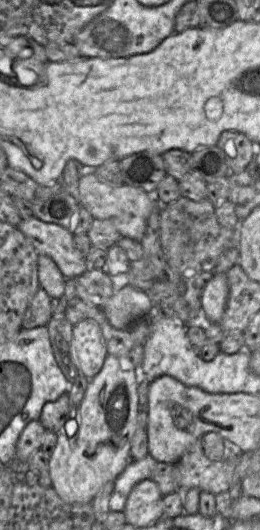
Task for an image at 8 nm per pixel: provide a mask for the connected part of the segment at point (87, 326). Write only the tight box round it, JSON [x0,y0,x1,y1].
[73,320,107,380]

